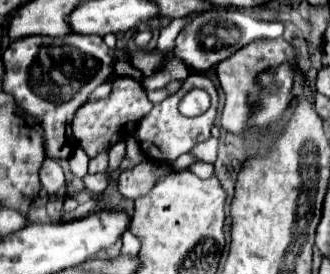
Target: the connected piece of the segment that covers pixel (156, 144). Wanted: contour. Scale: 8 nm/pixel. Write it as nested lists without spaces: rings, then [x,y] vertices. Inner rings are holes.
[[[191,72],[179,92],[175,92],[173,96],[169,96],[167,100],[163,100],[161,104],[155,104],[153,110],[141,120],[141,124],[139,124],[139,142],[141,144],[149,144],[149,148],[147,148],[147,156],[149,158],[173,164],[181,154],[189,152],[195,144],[201,144],[201,142],[205,142],[205,140],[211,138],[211,128],[213,128],[215,118],[217,118],[217,108],[219,108],[219,92],[217,92],[217,86],[213,84],[213,80],[209,80],[205,74],[197,74],[197,72],[193,74]],[[193,86],[209,92],[209,96],[211,96],[211,108],[205,114],[197,116],[197,118],[185,118],[179,112],[179,102],[181,102],[181,98],[189,90],[193,90]]]

